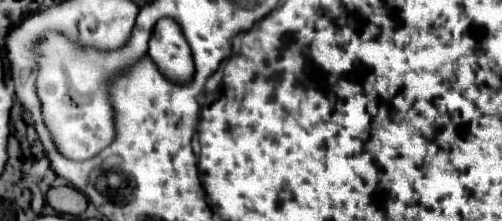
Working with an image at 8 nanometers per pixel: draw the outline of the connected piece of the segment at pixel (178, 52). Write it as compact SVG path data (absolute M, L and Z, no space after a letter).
M161 18L149 40L149 54L155 58L159 70L173 82L189 82L193 70L193 56L181 26L171 18Z

